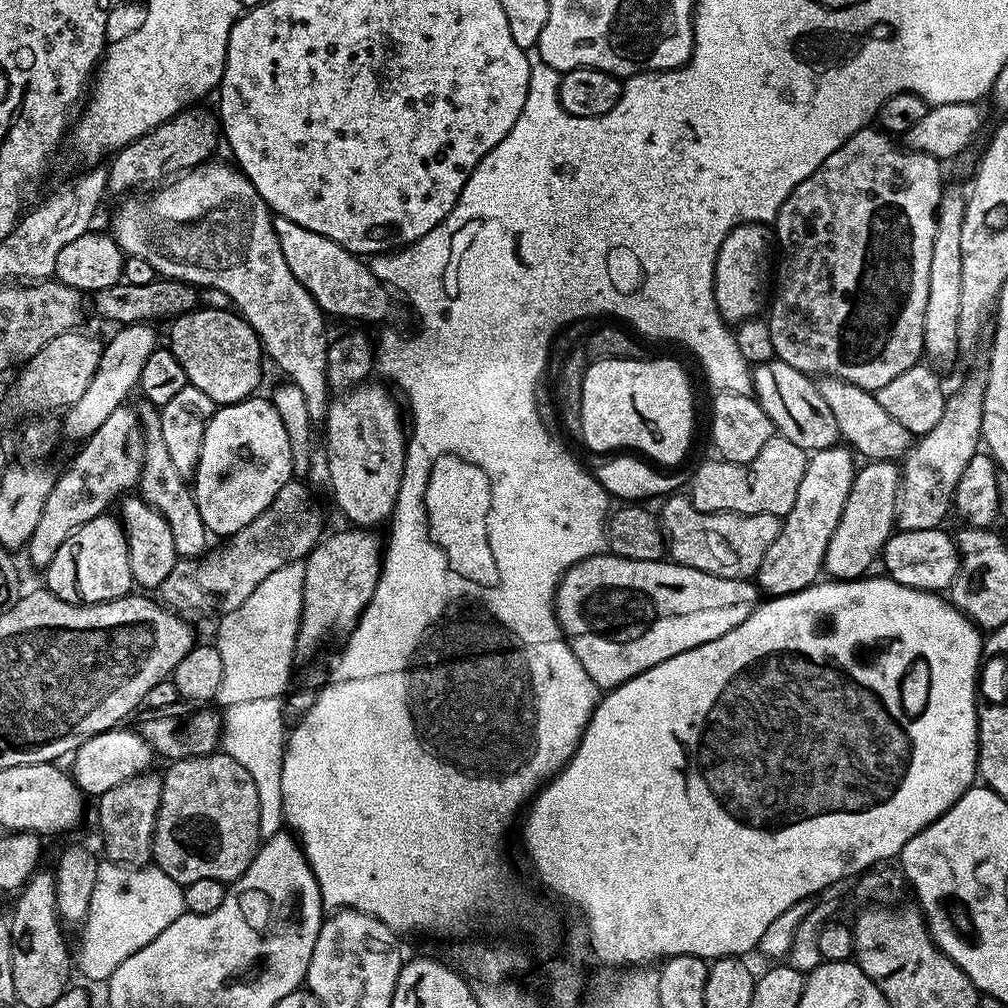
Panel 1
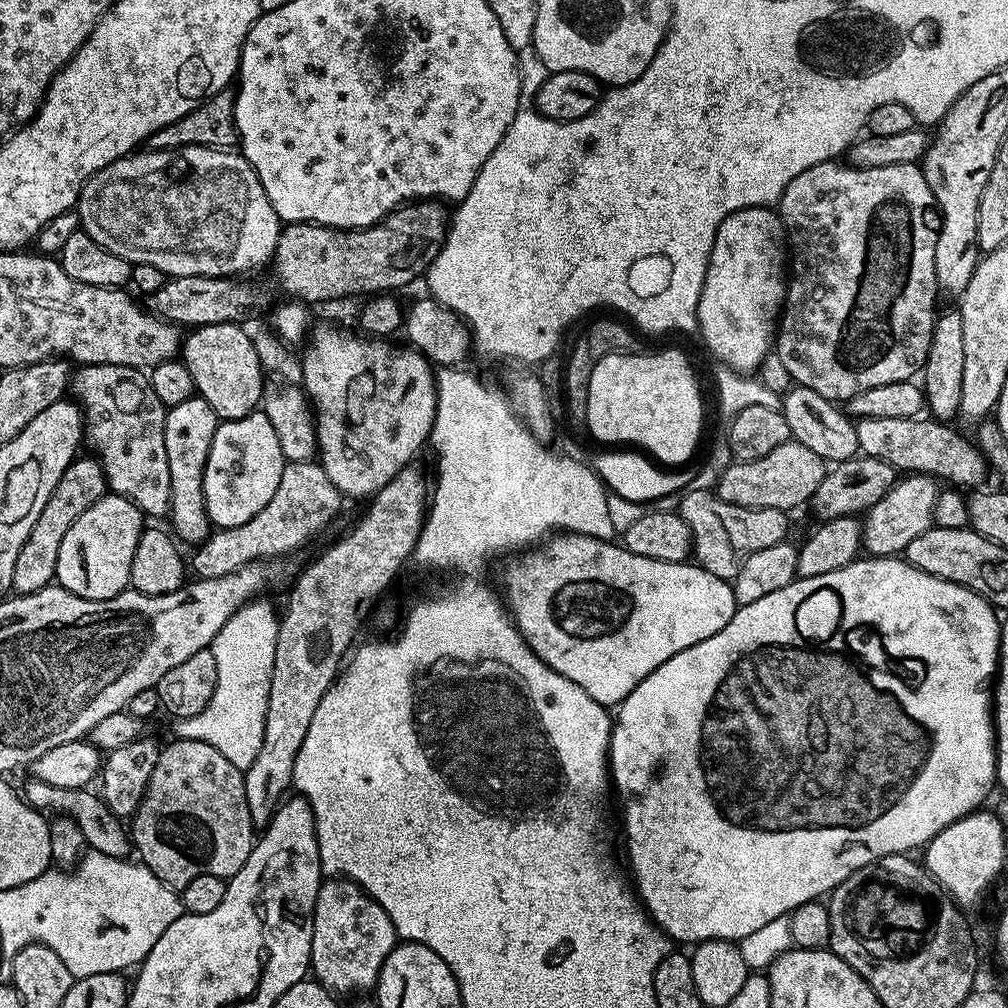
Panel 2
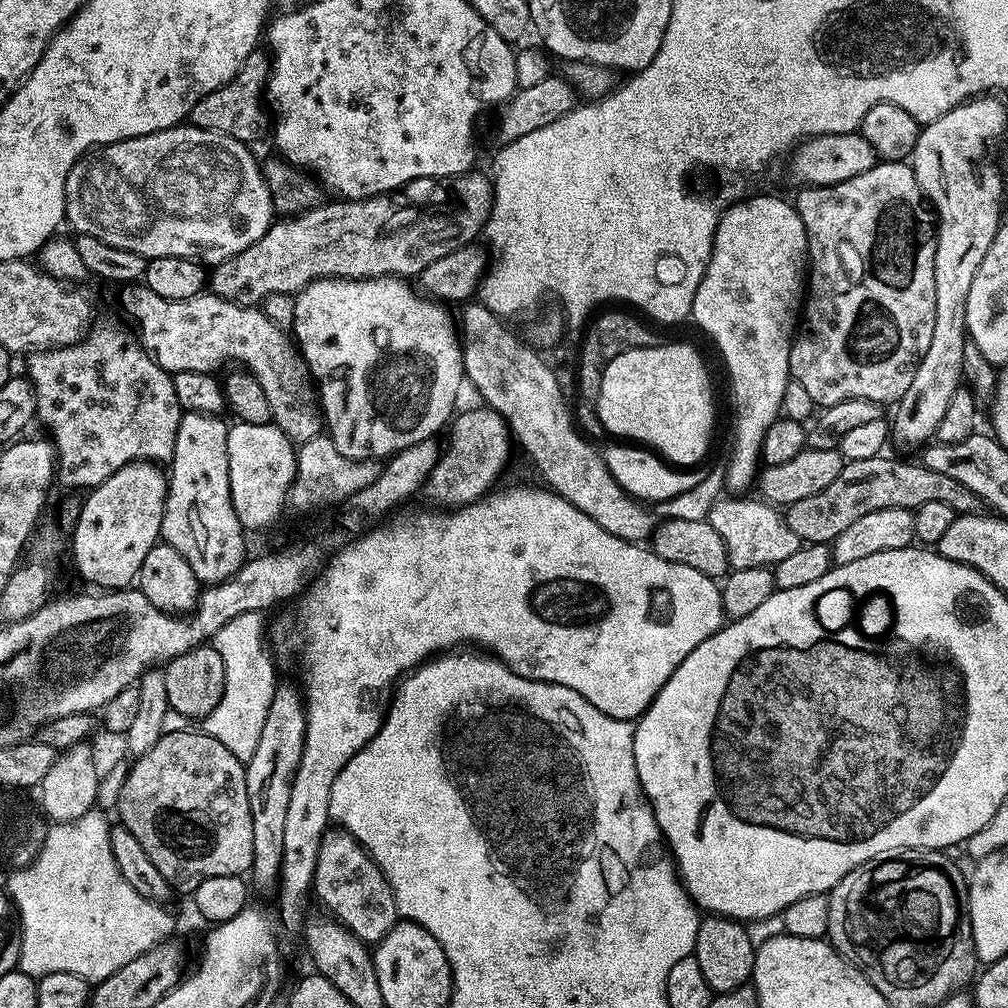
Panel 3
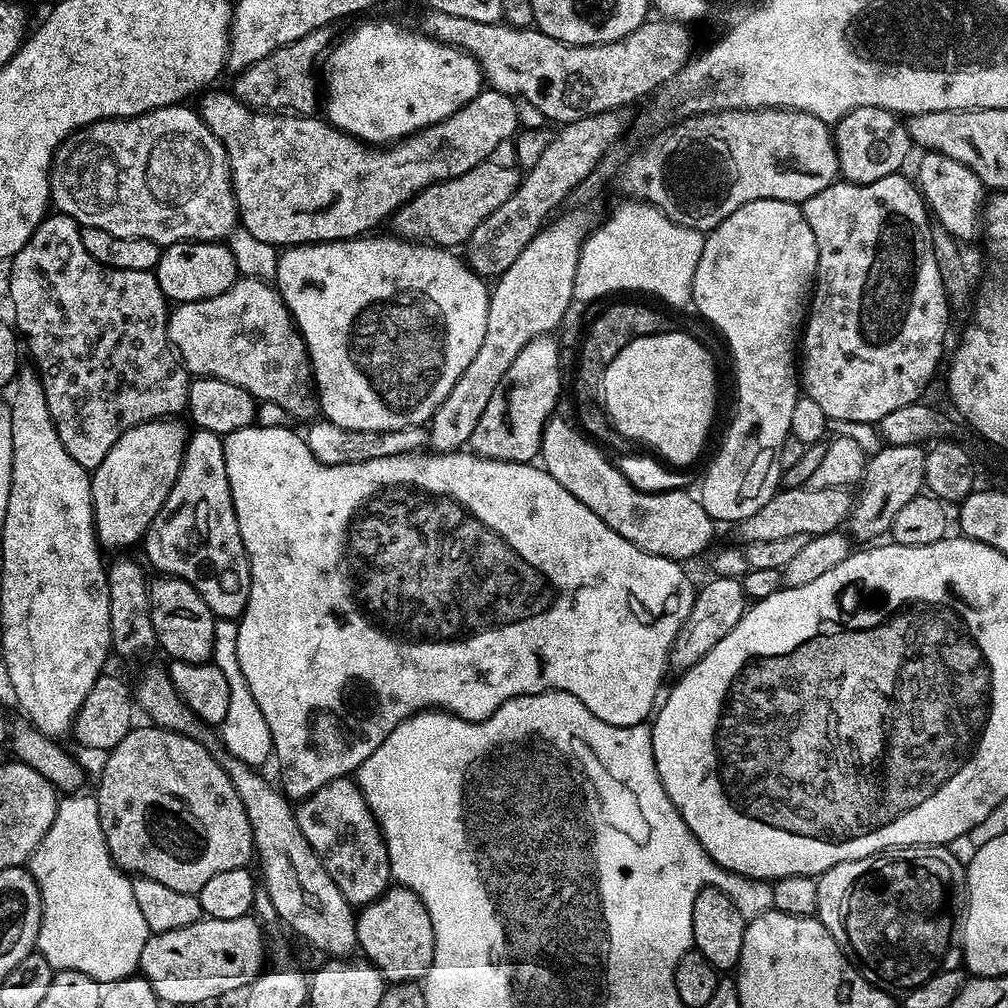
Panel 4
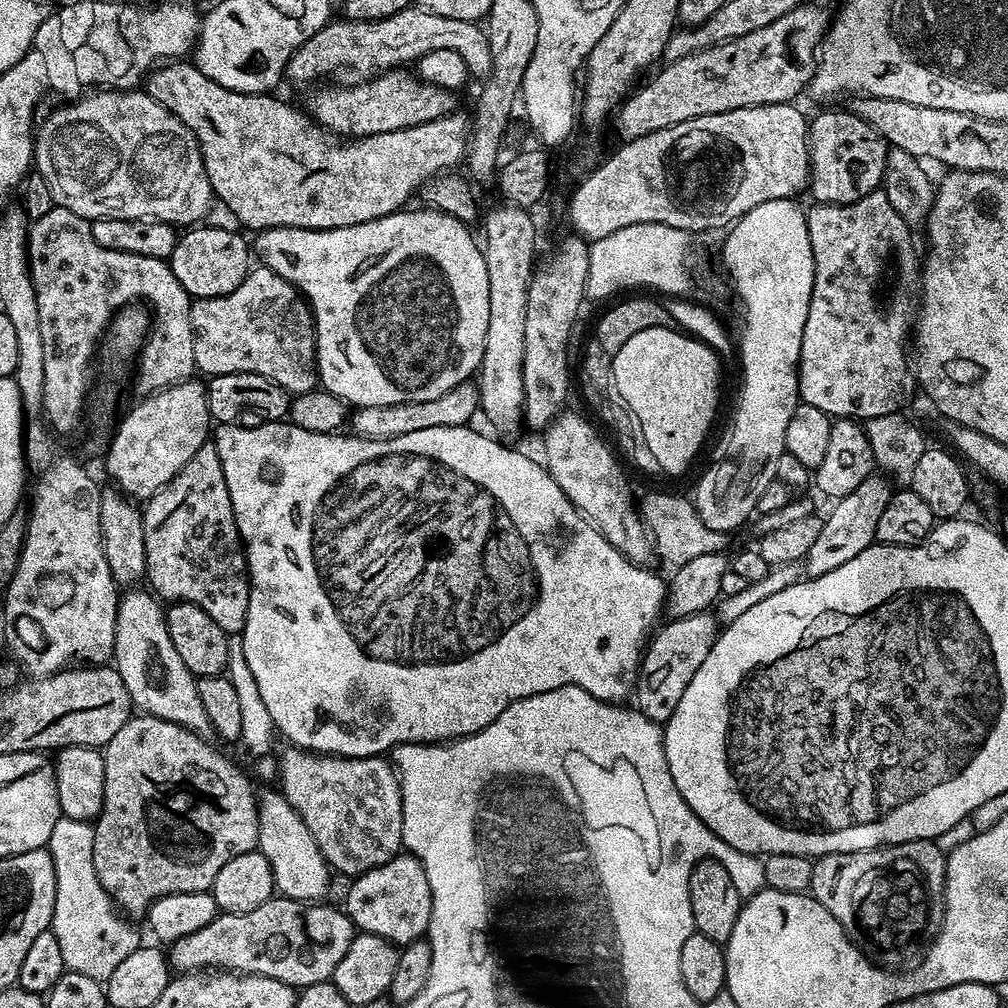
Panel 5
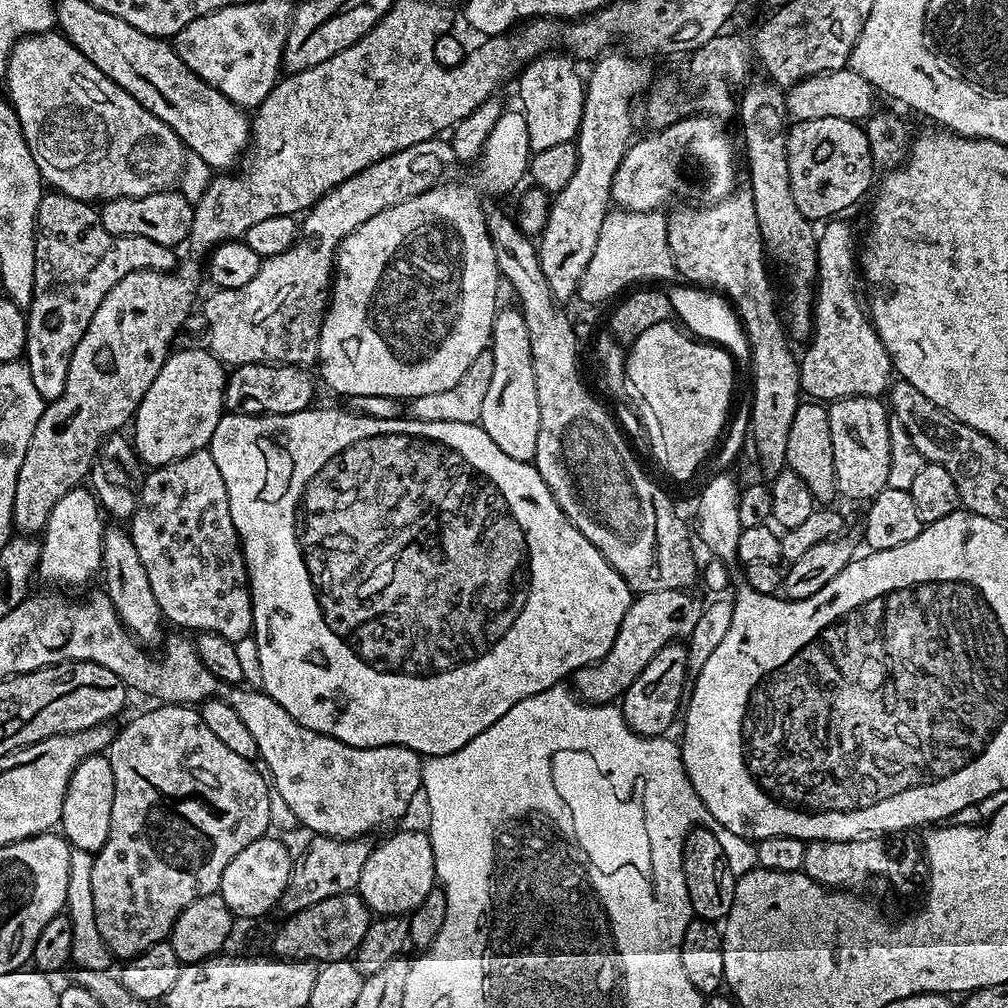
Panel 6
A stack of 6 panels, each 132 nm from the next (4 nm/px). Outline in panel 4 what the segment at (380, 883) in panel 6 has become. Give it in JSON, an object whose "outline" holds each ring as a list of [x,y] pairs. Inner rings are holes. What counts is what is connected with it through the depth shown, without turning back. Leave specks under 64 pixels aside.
{"outline":[[[399,886],[389,887],[372,904],[363,905],[356,912],[356,942],[363,959],[373,964],[388,984],[423,981],[432,965],[436,945],[434,926],[422,898],[414,890]]]}

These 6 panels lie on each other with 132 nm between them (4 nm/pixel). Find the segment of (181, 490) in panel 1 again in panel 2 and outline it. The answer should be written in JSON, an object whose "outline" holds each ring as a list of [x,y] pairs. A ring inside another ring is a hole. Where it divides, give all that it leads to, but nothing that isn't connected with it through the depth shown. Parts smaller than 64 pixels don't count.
{"outline":[[[121,364],[85,365],[81,371],[79,399],[87,418],[86,440],[96,447],[95,455],[104,465],[107,487],[113,493],[135,500],[145,517],[167,517],[172,507],[172,482],[164,433],[166,405],[152,389],[151,379],[145,373],[143,376],[139,367],[131,368]]]}

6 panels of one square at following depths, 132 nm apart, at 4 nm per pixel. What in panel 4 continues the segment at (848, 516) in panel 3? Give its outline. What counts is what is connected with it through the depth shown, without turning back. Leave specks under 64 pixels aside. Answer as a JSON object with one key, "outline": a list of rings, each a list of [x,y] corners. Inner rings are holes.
{"outline":[[[781,487],[766,506],[754,510],[750,518],[739,521],[740,536],[745,545],[754,542],[775,542],[778,538],[794,538],[794,534],[821,536],[837,531],[852,515],[854,496],[848,488]]]}

